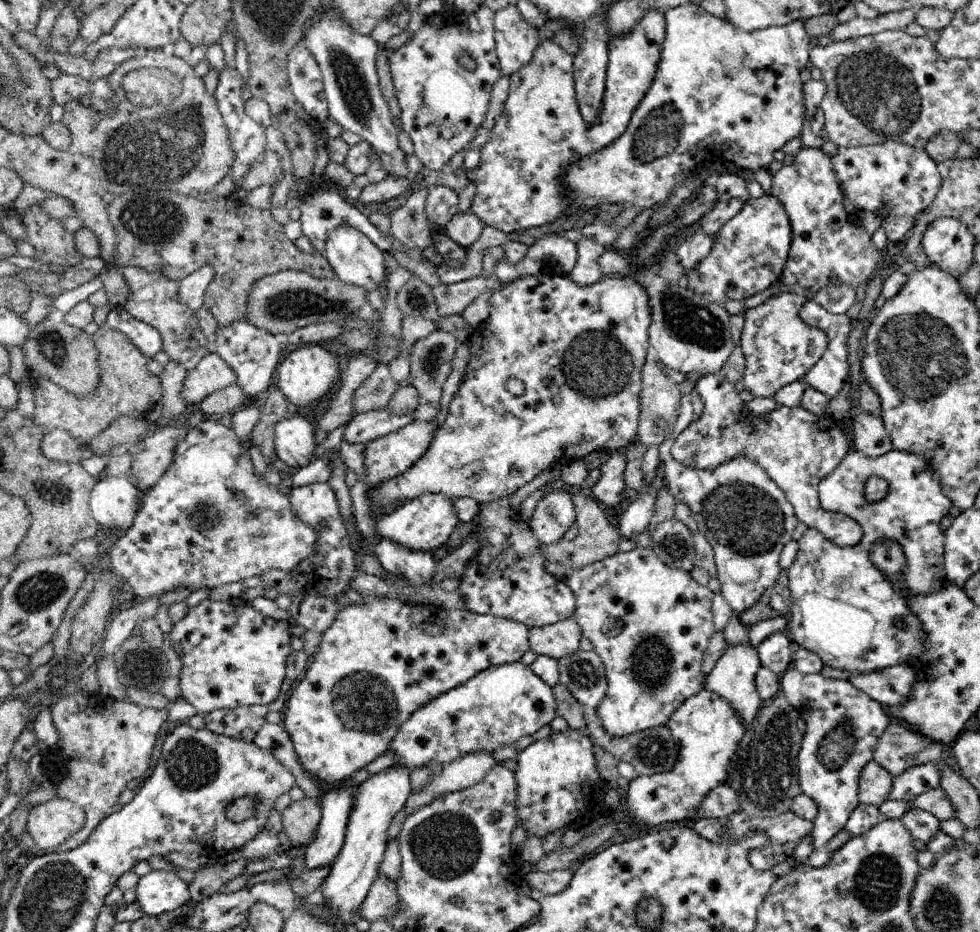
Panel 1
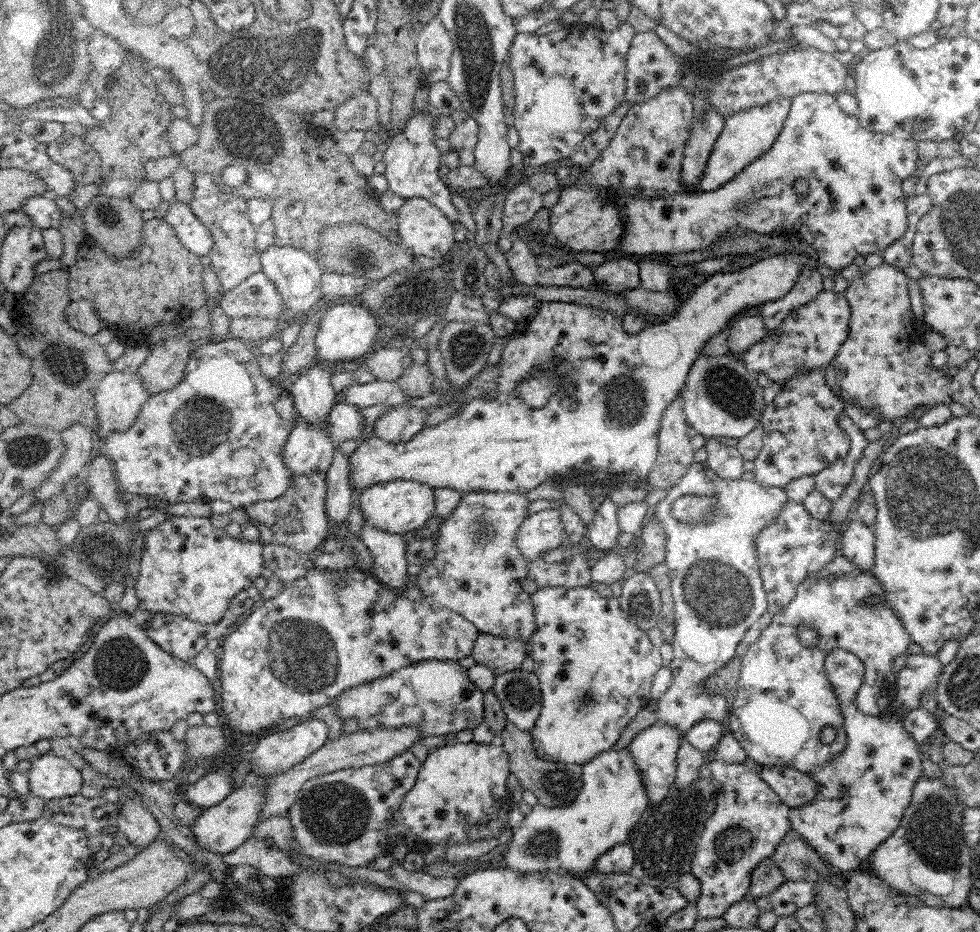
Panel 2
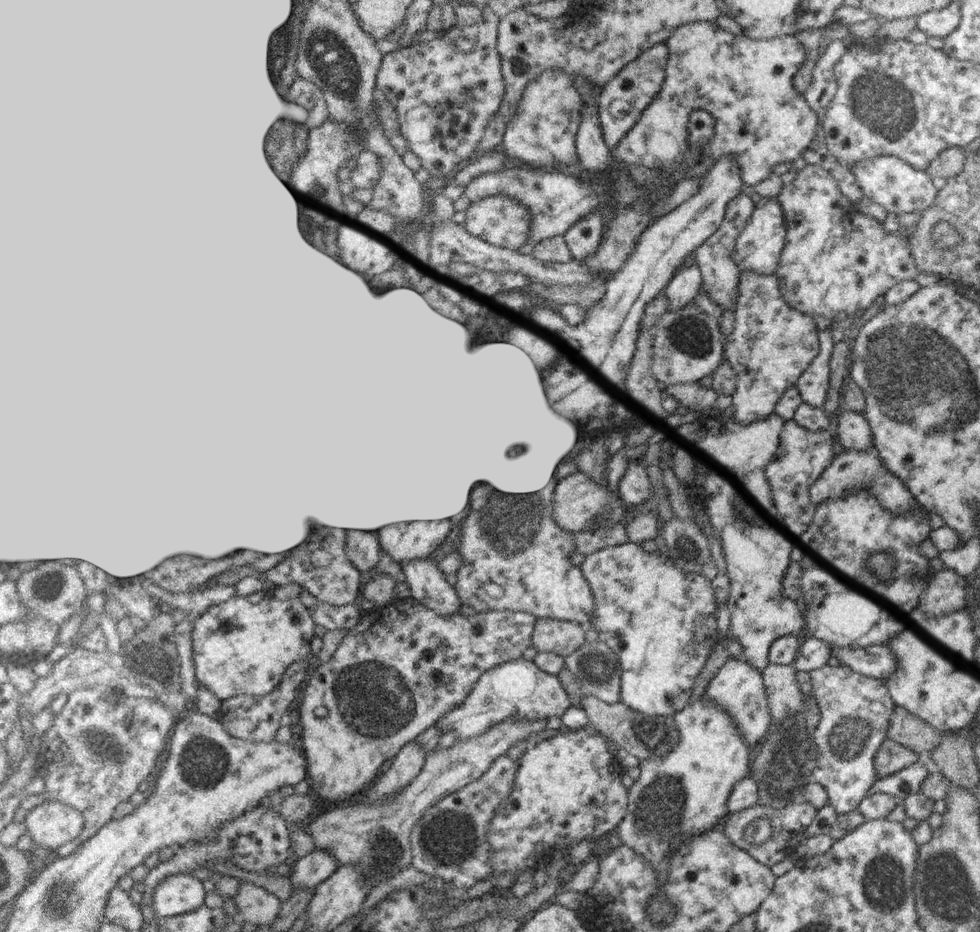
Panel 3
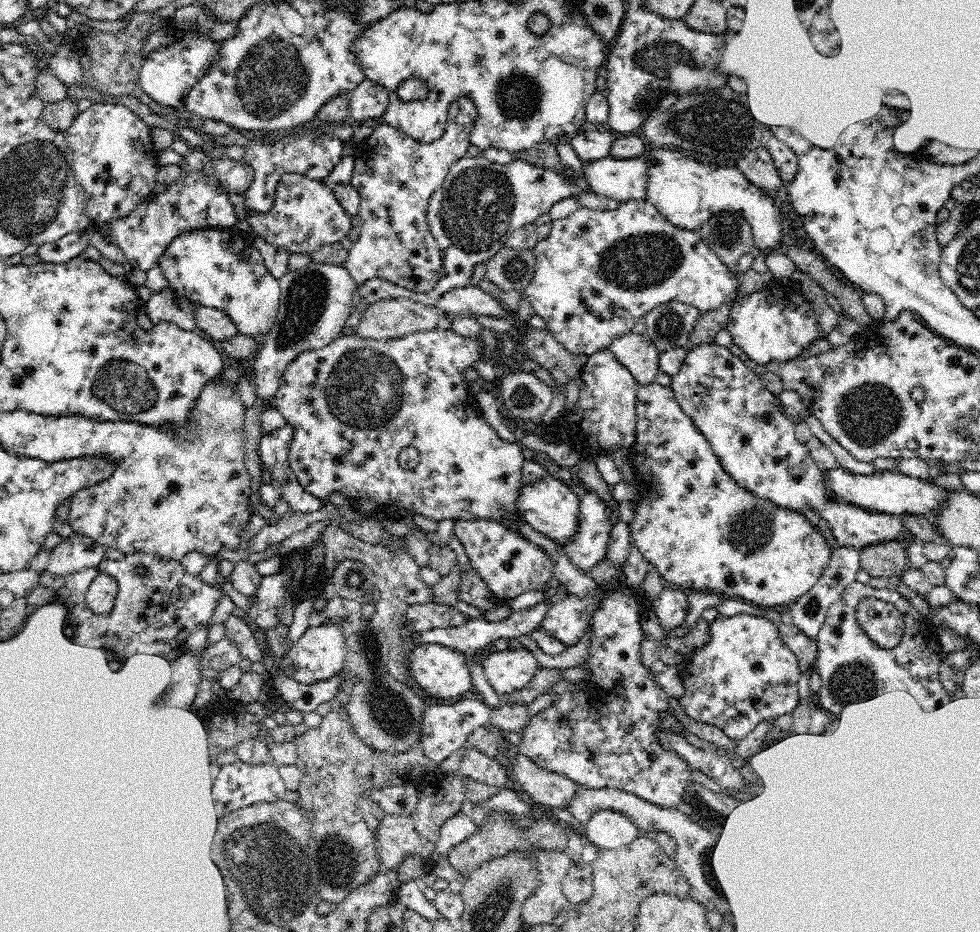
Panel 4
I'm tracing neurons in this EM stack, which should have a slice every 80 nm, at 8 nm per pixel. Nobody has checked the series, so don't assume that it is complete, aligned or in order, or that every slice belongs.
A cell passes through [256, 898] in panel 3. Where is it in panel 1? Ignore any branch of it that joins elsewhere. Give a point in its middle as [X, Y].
[267, 922]

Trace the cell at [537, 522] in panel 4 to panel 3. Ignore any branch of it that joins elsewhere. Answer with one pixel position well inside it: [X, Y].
[415, 534]

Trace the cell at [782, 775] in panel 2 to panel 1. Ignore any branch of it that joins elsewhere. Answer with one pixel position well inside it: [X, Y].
[891, 687]

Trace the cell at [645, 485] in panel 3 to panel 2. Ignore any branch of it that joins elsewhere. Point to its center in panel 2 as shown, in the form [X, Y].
[603, 532]

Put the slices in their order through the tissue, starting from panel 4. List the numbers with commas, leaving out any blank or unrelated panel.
4, 1, 2, 3

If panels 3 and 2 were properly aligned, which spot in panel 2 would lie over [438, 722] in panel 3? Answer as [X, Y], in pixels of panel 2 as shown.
[359, 698]

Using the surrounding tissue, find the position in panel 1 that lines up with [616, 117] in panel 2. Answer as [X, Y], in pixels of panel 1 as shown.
[505, 95]

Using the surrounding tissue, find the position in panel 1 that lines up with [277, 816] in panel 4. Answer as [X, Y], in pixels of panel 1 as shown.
[205, 172]

